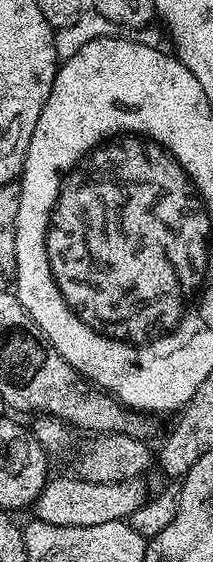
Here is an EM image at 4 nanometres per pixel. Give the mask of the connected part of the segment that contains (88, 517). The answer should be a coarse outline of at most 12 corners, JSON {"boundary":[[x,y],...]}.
{"boundary":[[47,479],[32,505],[52,526],[129,521],[144,481]]}

